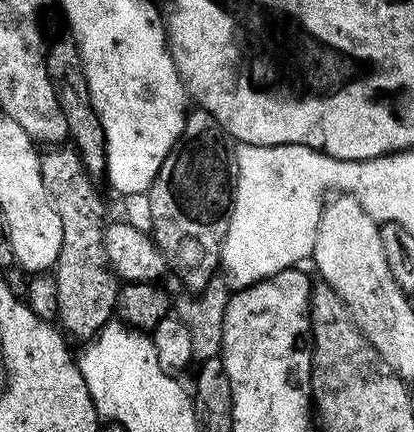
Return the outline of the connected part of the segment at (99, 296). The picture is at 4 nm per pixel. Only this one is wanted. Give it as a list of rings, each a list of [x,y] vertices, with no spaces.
[[[50,146],[41,153],[41,157],[40,174],[44,178],[44,190],[48,190],[52,210],[56,210],[60,217],[60,230],[64,233],[58,263],[52,269],[59,295],[57,319],[71,337],[74,335],[81,342],[89,342],[105,324],[115,319],[118,306],[120,281],[106,261],[102,241],[106,208],[94,185],[97,183],[86,173],[84,162],[74,147]]]

